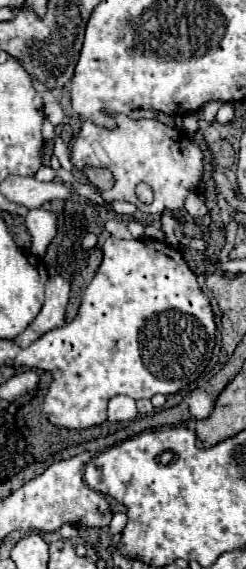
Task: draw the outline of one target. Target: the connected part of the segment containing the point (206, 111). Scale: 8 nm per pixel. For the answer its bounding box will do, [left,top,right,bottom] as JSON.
[197,101,223,123]

